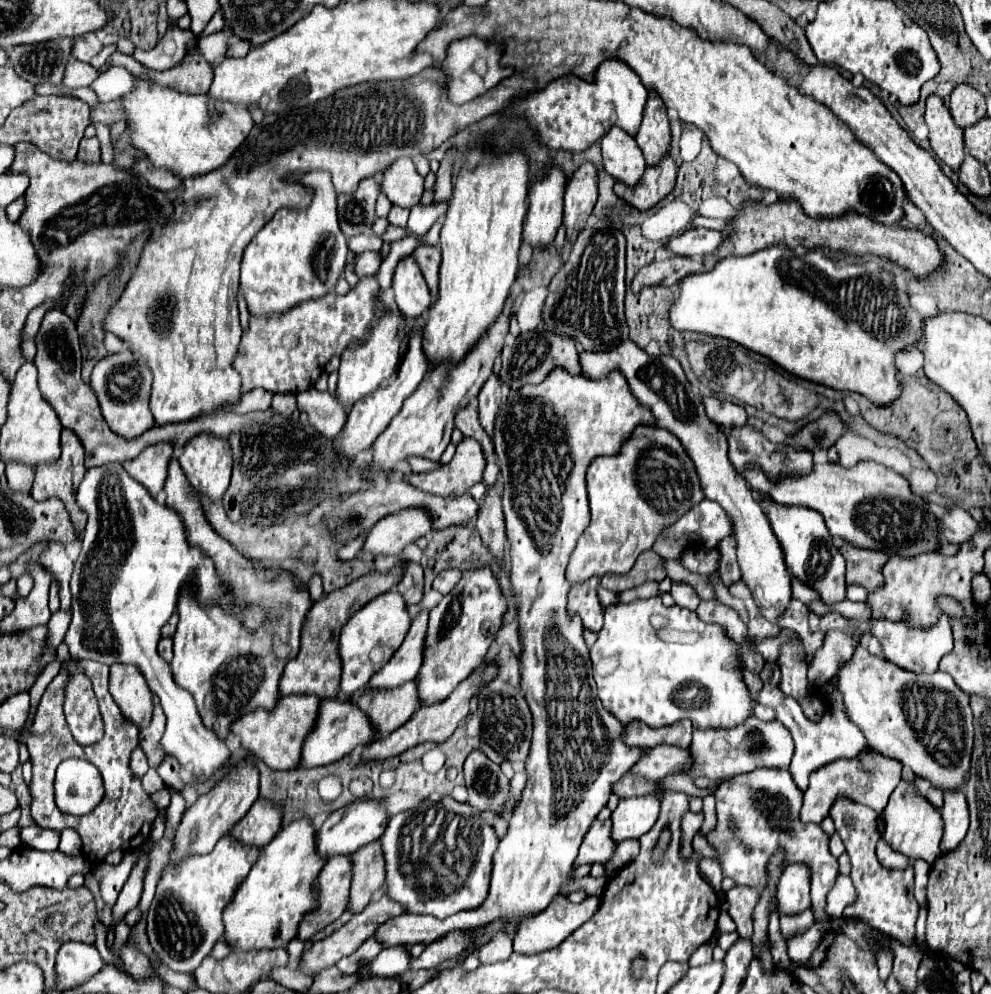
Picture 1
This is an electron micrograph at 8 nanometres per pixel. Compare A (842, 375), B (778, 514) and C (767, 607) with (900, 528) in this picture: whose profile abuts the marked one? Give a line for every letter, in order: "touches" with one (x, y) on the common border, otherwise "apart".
A: apart
B: touches (805, 507)
C: touches (746, 483)

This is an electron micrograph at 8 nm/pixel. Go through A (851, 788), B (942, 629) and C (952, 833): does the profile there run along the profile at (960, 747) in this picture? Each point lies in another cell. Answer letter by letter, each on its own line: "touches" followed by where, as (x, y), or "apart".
A: touches (888, 756)
B: touches (907, 669)
C: touches (952, 789)

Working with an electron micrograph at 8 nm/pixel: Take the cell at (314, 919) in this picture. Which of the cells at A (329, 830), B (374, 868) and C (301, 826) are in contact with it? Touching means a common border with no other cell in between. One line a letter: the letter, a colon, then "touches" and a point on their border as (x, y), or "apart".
A: touches (338, 855)
B: touches (350, 882)
C: touches (316, 899)

